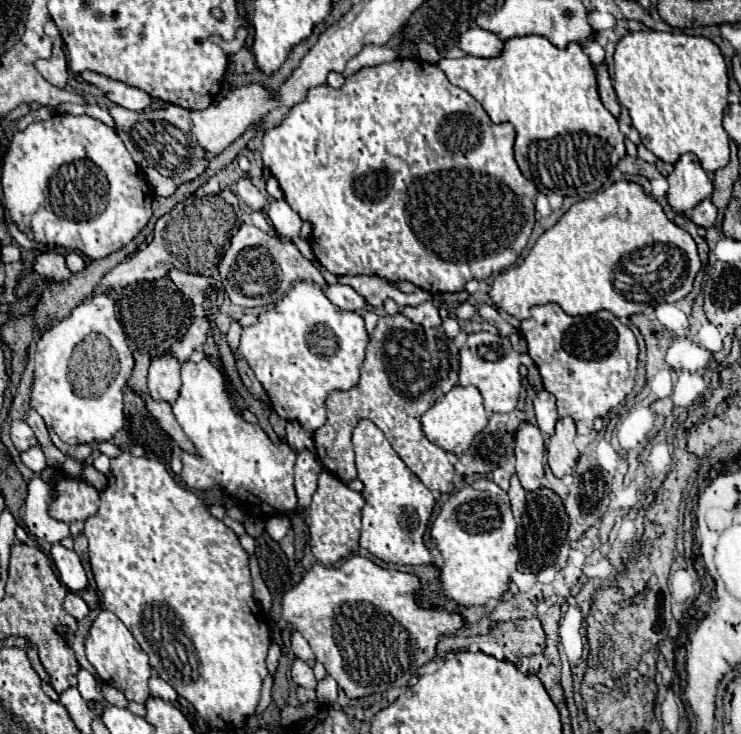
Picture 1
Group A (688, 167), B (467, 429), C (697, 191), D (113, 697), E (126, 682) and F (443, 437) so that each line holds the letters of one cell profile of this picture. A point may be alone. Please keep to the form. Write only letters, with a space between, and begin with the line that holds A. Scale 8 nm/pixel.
A C
B F
D
E

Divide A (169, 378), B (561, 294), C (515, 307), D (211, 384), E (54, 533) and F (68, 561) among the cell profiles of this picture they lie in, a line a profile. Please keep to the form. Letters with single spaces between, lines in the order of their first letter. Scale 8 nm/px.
A
B C
D
E
F

